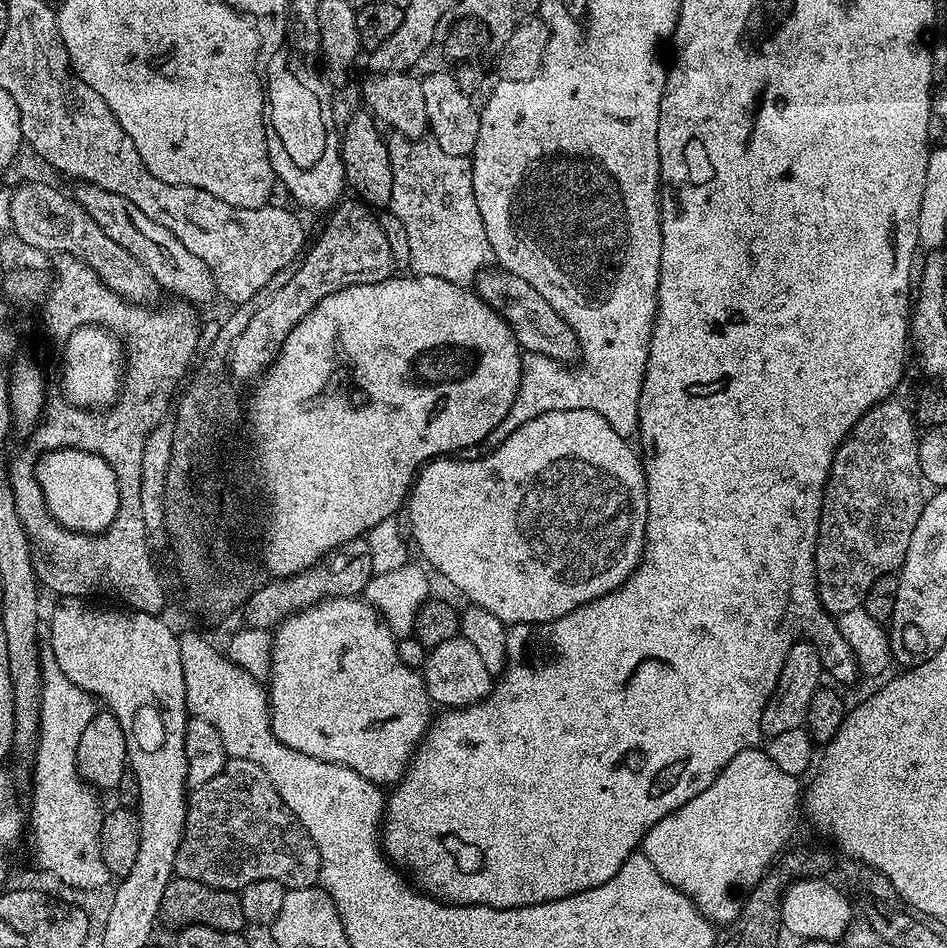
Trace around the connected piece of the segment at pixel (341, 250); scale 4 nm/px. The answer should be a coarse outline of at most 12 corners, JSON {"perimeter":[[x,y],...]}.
{"perimeter":[[331,209],[289,281],[257,307],[227,371],[251,381],[322,298],[393,275],[377,213]]}

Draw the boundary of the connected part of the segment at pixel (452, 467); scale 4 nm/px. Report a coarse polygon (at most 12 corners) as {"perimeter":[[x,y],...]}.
{"perimeter":[[594,410],[437,458],[410,536],[505,626],[644,553],[637,449]]}

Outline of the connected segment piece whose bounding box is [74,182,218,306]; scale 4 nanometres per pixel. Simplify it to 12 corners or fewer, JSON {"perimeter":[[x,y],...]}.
{"perimeter":[[77,183],[102,231],[157,289],[193,306],[217,299],[206,262],[130,198]]}

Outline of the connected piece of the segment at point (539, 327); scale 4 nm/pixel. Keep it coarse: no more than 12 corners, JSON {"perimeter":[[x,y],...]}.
{"perimeter":[[479,272],[474,291],[525,353],[571,365],[574,330],[518,274]]}

